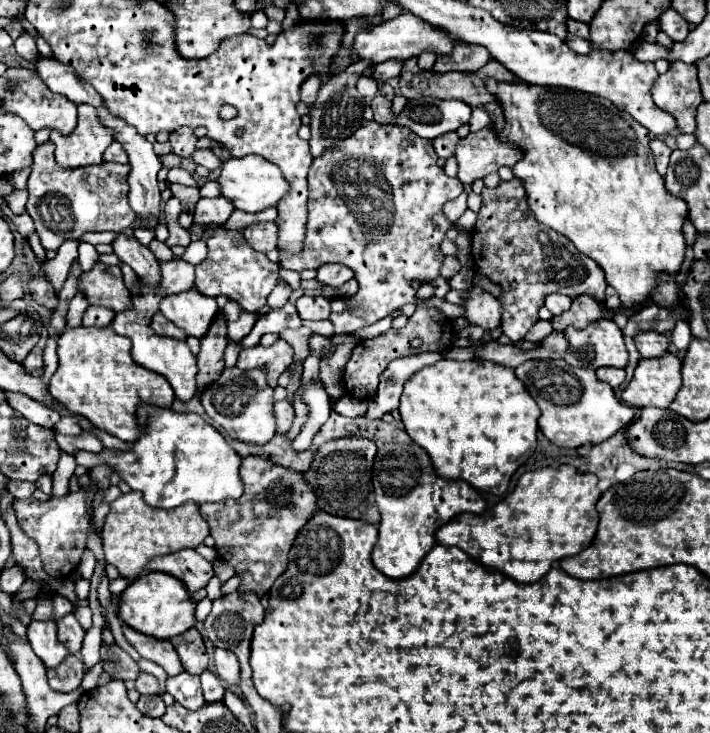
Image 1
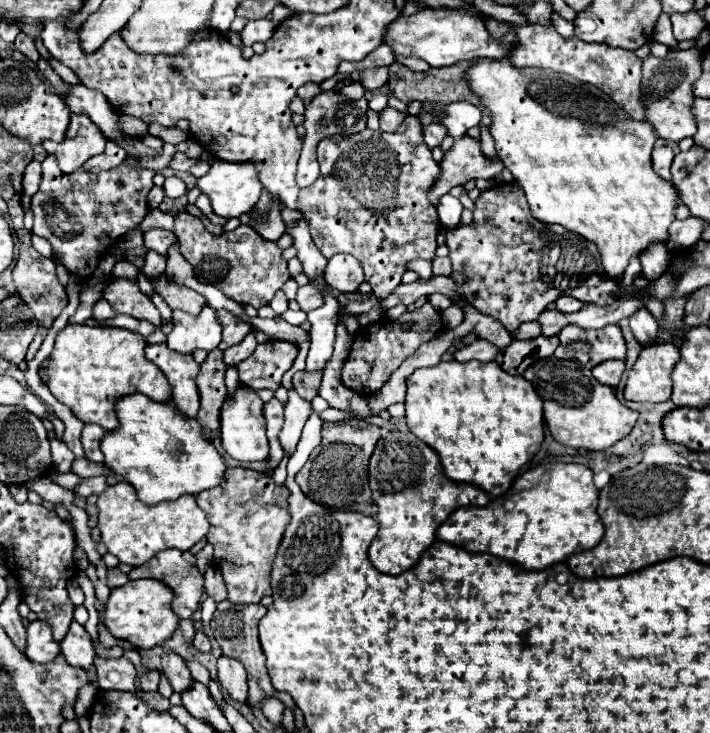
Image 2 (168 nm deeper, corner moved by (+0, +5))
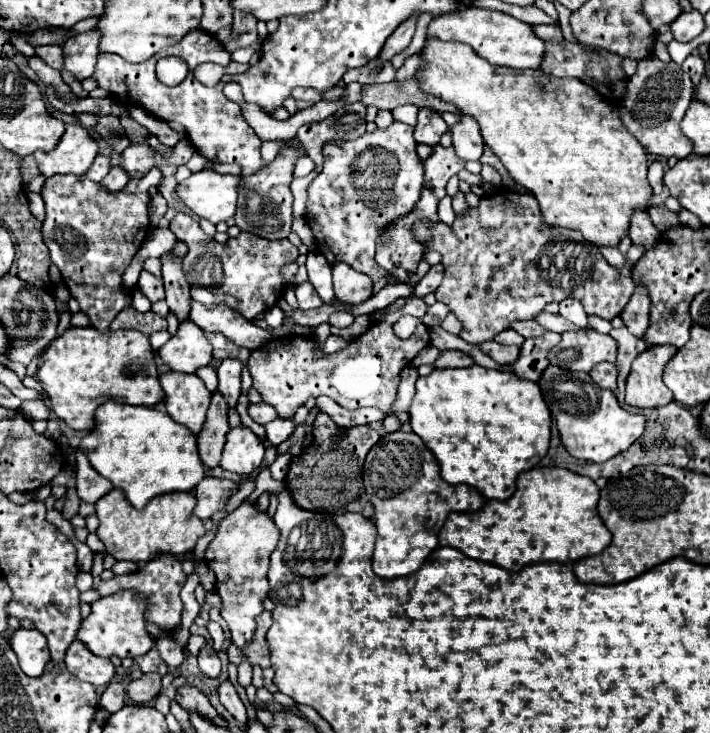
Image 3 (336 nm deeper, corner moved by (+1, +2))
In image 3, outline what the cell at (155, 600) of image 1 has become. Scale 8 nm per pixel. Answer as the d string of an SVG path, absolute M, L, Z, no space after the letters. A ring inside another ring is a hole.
M119 593L111 597L101 597L95 603L91 603L91 615L81 621L81 627L77 631L77 641L81 641L93 655L99 657L141 657L145 655L155 643L153 637L145 631L145 617L143 617L143 605L135 601L135 593Z

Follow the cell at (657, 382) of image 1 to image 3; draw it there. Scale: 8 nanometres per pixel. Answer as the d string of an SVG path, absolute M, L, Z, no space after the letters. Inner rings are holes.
M671 343L647 347L633 361L631 373L627 377L625 403L631 407L661 407L673 401L673 393L663 383L661 375L667 361L677 353Z

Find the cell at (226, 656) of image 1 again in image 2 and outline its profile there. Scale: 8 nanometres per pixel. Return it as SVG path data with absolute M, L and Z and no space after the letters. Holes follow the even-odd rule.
M230 656L218 658L218 682L224 690L228 690L232 700L244 702L248 696L248 684L246 684L246 670L244 666Z

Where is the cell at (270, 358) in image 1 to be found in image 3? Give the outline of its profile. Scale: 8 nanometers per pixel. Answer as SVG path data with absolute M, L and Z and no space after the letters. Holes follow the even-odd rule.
M415 295L405 297L405 307L395 311L385 311L381 319L371 321L369 329L351 339L349 345L335 353L325 353L323 347L311 337L305 335L287 335L281 339L273 339L263 349L251 351L249 357L249 371L253 377L253 387L261 393L263 401L275 407L281 419L291 419L295 411L307 403L309 397L327 395L337 401L345 409L359 409L359 407L377 407L385 415L391 413L393 401L397 397L399 373L405 365L409 365L415 355L429 345L429 331L421 323L421 317L427 311L423 299ZM401 315L413 315L419 319L415 333L409 339L399 339L393 333L393 325Z

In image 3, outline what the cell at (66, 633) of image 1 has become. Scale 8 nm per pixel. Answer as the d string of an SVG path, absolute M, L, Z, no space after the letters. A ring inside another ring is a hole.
M73 641L65 655L67 669L81 681L87 681L95 687L107 685L115 677L115 667L109 659L95 657L81 641Z

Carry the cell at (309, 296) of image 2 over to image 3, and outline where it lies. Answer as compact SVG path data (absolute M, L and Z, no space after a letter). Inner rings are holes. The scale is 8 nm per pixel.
M309 281L299 283L295 287L295 295L297 295L297 301L299 301L299 309L317 309L317 307L323 305L321 297L317 295L315 287Z

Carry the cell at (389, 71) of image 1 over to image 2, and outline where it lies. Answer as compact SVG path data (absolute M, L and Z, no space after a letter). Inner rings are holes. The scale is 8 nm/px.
M372 68L372 70L362 70L360 72L360 82L366 90L378 90L388 82L388 68Z

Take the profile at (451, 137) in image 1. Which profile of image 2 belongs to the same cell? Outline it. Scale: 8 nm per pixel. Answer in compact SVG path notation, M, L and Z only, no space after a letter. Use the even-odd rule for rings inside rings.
M438 122L432 124L432 126L424 126L424 142L430 146L430 148L436 148L440 146L440 142L448 136L448 130L444 130L444 126L440 126Z

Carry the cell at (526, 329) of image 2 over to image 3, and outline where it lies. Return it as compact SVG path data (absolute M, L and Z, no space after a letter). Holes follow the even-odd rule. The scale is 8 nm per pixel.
M505 329L499 335L495 335L495 341L501 345L523 345L523 337L519 337L519 333L515 333L513 329Z

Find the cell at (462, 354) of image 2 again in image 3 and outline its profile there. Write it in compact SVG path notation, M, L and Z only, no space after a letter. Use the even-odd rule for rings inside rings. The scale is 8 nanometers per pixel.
M443 351L437 357L437 361L433 363L433 367L435 369L445 369L445 367L455 369L455 367L469 367L471 363L473 363L473 359L461 351Z

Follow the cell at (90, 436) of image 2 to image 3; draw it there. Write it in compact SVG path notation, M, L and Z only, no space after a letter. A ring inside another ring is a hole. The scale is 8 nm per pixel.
M77 449L77 493L79 493L79 499L85 503L95 503L111 489L113 489L113 485L105 477L99 477L99 473L95 473L95 469L91 469L91 465L87 465L85 453L81 449Z

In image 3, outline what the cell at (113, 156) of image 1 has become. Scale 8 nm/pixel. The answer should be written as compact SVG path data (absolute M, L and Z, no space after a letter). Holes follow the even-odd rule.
M97 155L95 161L93 161L93 165L89 167L89 171L83 177L99 183L107 173L109 173L109 159L105 155Z

